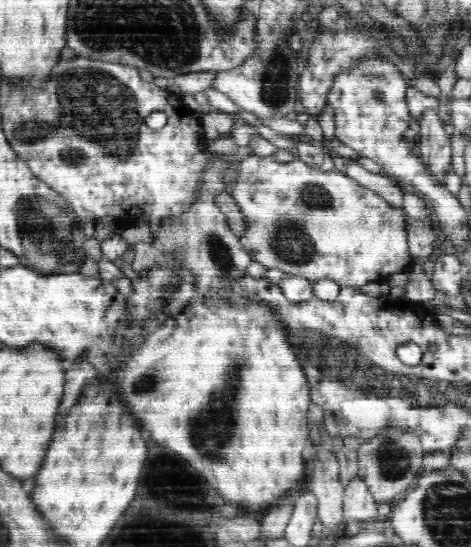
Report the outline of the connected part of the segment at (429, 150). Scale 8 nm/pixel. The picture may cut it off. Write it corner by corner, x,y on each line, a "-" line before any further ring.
428,108
424,110
419,122
420,130
420,159
426,164
426,170
432,176
444,178
444,172
452,168
452,151
450,136
438,116
438,110

